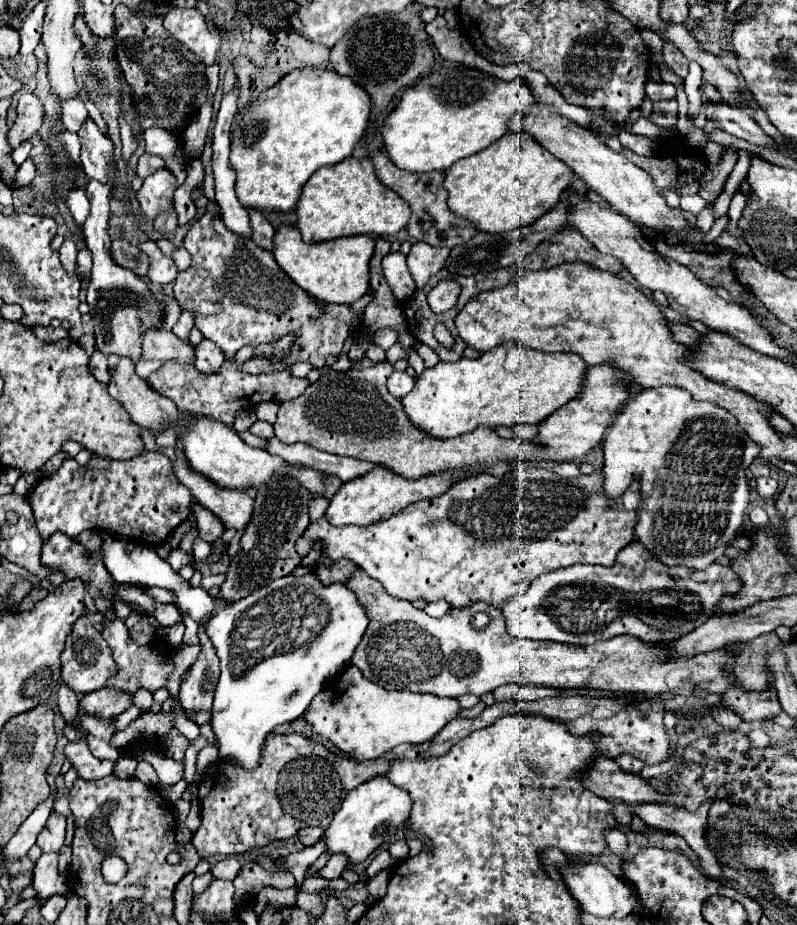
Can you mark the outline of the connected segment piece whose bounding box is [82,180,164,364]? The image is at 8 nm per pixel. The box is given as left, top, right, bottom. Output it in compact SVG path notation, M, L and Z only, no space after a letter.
M90 180L86 188L86 196L90 200L90 214L84 222L84 240L88 250L92 252L94 266L92 266L92 280L88 286L88 306L90 306L90 316L94 324L94 338L96 338L96 348L100 352L108 354L118 354L134 360L134 364L142 356L142 336L146 330L160 328L164 320L164 310L162 310L162 296L150 290L144 278L138 278L132 270L126 270L118 266L110 258L110 186L100 184L96 180Z

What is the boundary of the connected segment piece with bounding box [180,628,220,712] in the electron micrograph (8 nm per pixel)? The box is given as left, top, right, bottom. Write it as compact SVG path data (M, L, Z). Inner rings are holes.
M198 628L200 638L200 654L196 662L190 666L188 676L180 684L180 704L186 710L212 710L214 690L218 684L220 668L218 668L218 656L212 648L212 642L208 640L208 634L204 628Z

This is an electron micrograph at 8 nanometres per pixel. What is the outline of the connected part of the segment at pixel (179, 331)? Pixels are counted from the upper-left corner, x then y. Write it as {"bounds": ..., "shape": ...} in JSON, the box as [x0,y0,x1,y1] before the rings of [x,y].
{"bounds":[172,308,194,340],"shape":[[[182,308],[182,310],[180,310],[180,318],[178,318],[176,326],[172,328],[172,332],[174,332],[180,340],[188,340],[192,326],[194,326],[194,316],[192,316],[186,308]]]}

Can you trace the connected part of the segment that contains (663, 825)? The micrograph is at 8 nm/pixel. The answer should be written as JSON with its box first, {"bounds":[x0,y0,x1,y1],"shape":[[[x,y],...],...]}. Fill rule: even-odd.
{"bounds":[632,800,726,882],"shape":[[[706,800],[706,802],[702,802],[702,806],[696,812],[688,812],[688,810],[678,810],[672,806],[658,806],[658,804],[648,802],[648,804],[640,804],[640,806],[632,808],[632,812],[646,826],[652,826],[658,830],[670,830],[670,832],[682,836],[688,842],[688,846],[696,852],[704,874],[708,874],[708,878],[726,882],[726,876],[722,874],[714,852],[708,848],[708,844],[704,840],[704,824],[708,820],[710,806],[712,806],[712,802]]]}

